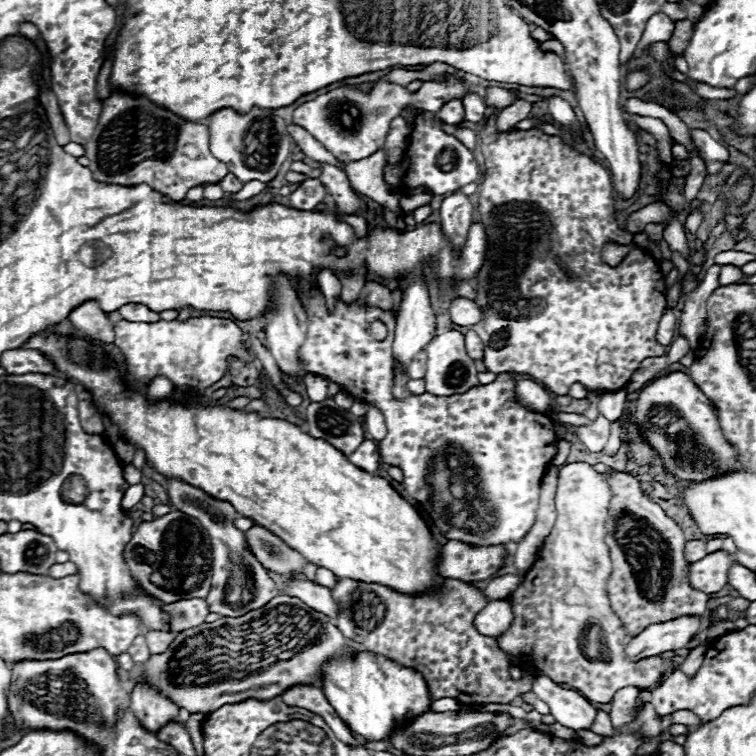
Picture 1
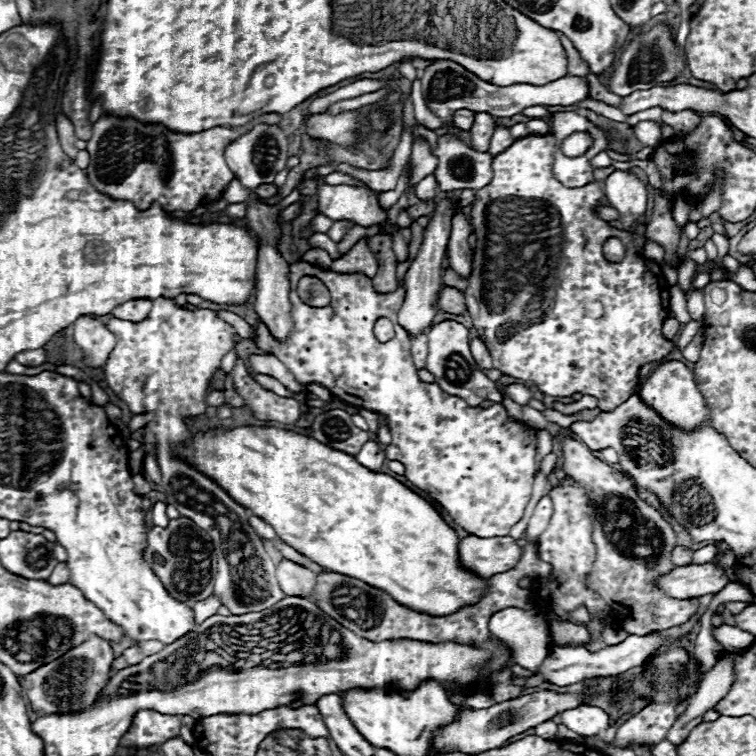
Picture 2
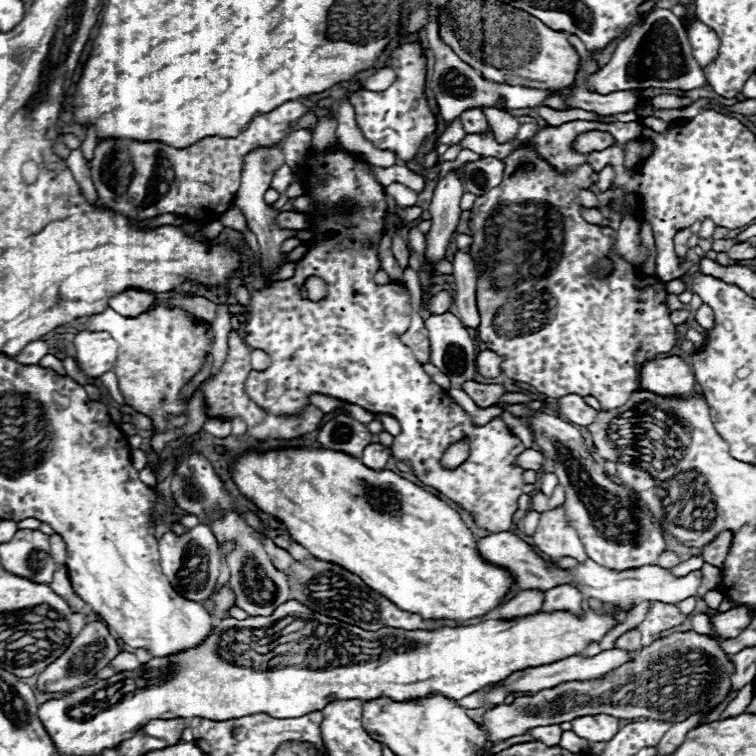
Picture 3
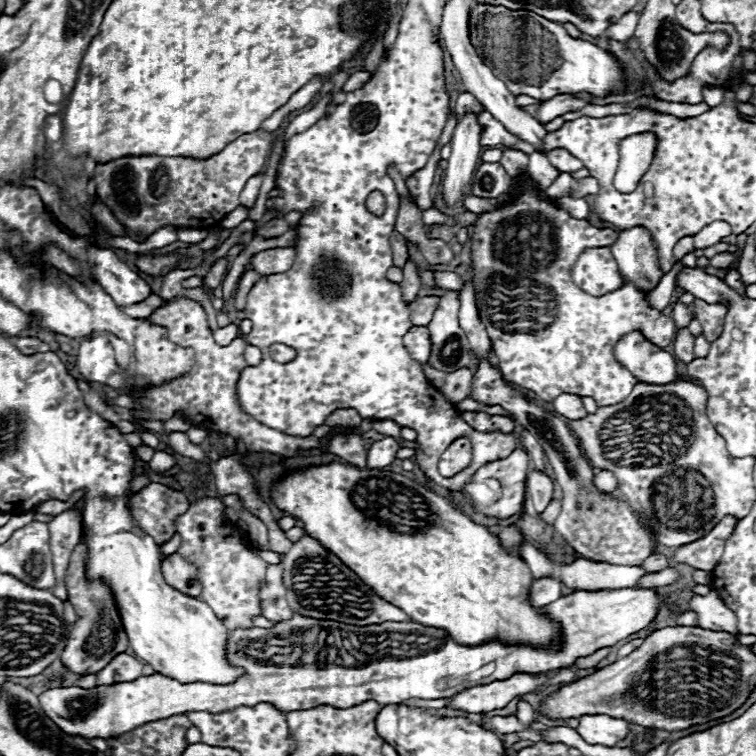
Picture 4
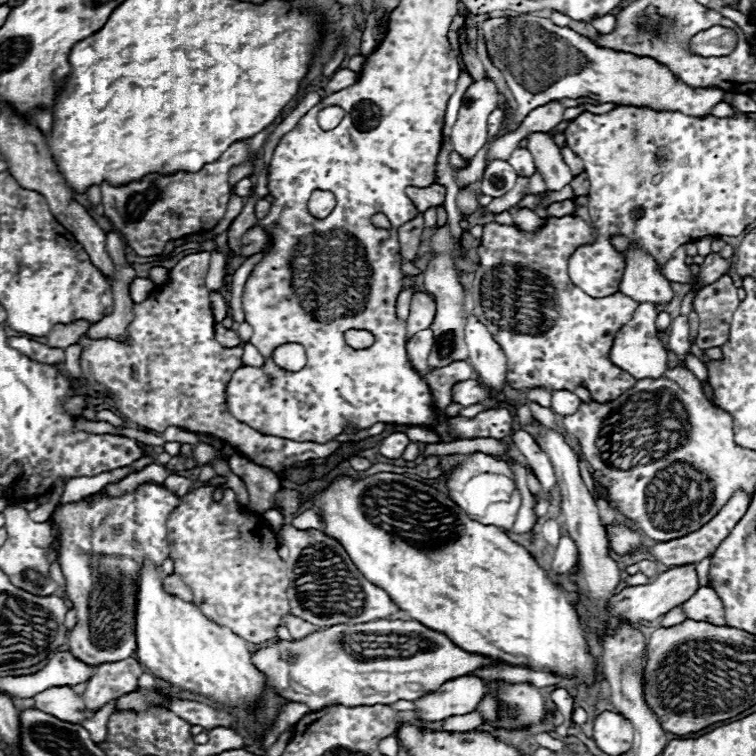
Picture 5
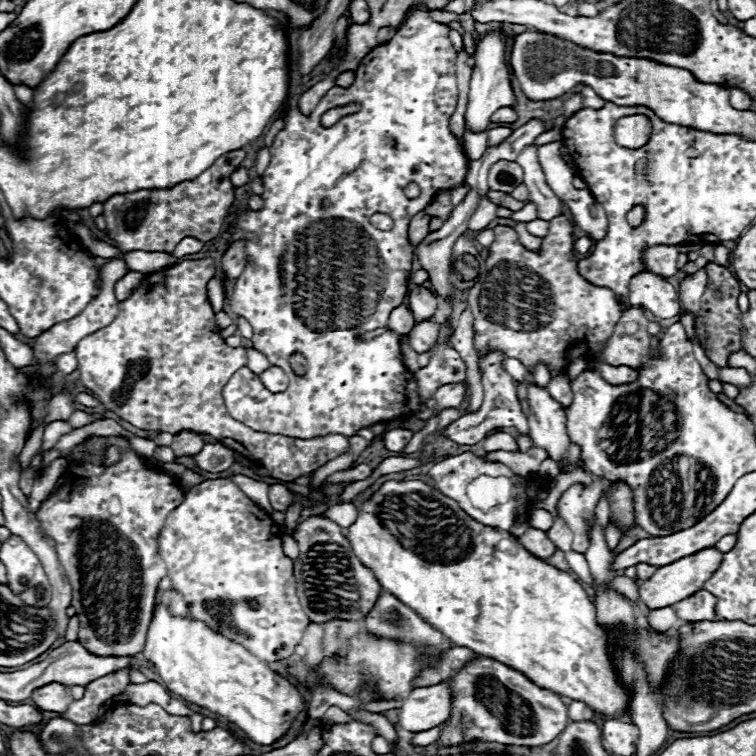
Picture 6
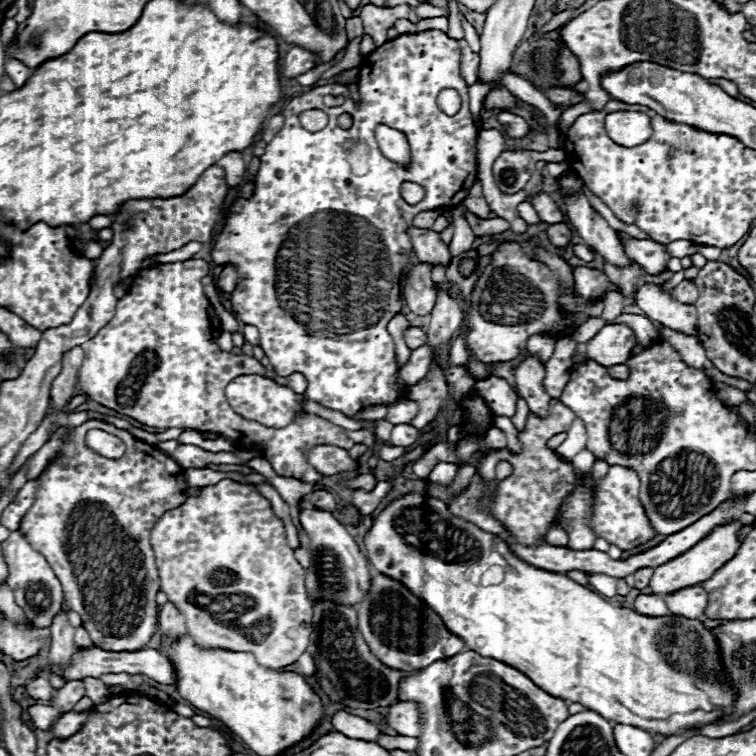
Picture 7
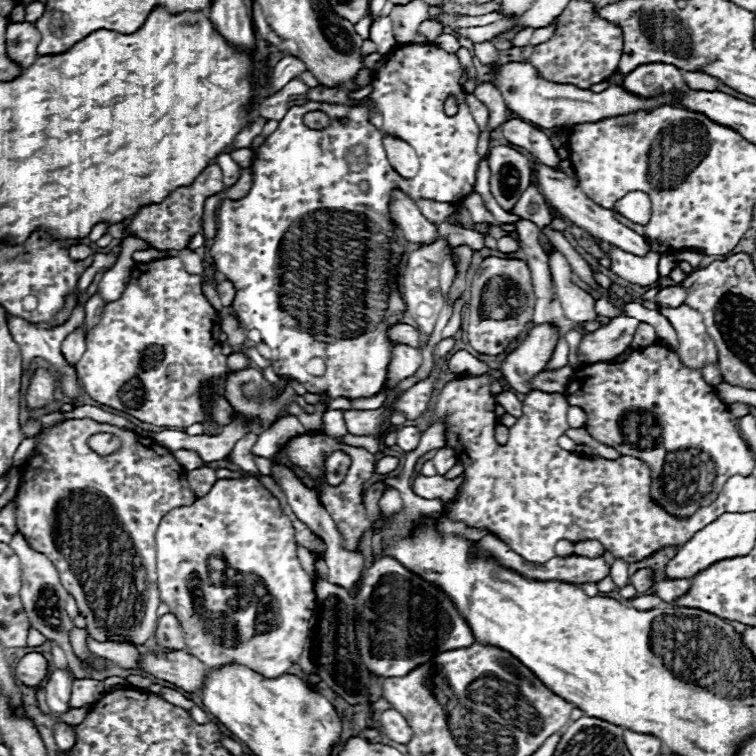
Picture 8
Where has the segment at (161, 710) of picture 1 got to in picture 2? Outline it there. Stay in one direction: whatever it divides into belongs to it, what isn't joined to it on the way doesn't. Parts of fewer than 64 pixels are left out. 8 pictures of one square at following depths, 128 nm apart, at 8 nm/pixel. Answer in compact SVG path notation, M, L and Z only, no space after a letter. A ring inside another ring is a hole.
M142 710L136 714L132 728L120 740L120 748L152 748L162 746L166 740L180 734L180 718L166 716L154 710Z

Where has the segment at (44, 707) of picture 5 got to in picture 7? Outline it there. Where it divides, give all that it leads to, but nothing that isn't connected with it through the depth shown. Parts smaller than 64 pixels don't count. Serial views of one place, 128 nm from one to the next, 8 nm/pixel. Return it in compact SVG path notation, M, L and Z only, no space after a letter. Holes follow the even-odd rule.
M32 678L28 684L26 684L26 690L32 698L36 700L50 700L54 698L54 688L44 680L44 678Z

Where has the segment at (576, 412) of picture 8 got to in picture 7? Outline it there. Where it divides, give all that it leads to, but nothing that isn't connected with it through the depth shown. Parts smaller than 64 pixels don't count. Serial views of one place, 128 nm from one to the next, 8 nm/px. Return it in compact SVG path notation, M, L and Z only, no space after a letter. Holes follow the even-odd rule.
M574 418L572 426L570 426L570 430L568 430L568 438L556 448L556 452L558 452L560 458L572 460L572 458L582 450L584 444L586 444L586 428L584 428L582 420Z

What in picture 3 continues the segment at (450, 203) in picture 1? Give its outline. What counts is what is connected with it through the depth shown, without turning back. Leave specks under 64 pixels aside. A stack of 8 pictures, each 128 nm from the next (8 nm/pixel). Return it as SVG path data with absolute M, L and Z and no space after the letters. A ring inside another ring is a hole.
M456 252L454 260L454 278L456 278L456 292L454 292L454 306L458 312L458 318L466 328L478 328L480 314L476 306L476 266L470 254Z

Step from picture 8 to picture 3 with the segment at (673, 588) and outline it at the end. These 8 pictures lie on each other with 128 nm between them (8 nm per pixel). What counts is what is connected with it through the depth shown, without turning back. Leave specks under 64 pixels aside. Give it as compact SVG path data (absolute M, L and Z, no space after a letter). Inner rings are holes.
M732 608L728 612L710 614L710 622L722 638L736 638L750 624L750 620L752 616L746 608Z

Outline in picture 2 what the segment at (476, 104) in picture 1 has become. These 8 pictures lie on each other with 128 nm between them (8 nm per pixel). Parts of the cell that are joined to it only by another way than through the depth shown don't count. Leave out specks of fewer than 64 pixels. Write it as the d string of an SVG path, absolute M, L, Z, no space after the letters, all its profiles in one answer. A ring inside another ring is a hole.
M478 112L476 122L474 122L472 130L470 130L470 148L478 150L478 152L488 152L494 128L496 128L494 118L490 114L486 114L486 112Z

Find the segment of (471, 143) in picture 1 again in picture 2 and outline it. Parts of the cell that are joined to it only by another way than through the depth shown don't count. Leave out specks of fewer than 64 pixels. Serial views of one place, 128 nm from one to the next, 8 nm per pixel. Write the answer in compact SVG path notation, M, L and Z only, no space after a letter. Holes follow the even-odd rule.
M418 78L412 83L410 99L413 101L414 117L419 124L431 130L441 127L441 120L427 108L424 102L421 83Z

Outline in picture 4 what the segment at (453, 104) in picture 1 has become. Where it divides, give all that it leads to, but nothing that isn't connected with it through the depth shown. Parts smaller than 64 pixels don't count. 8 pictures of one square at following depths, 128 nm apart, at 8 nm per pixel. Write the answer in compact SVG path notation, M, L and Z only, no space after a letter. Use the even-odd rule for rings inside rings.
M484 110L480 114L478 122L482 124L482 136L480 136L482 146L498 146L498 144L502 144L502 146L514 146L514 148L518 148L518 150L522 150L526 154L534 152L534 148L528 142L524 142L524 140L516 138L514 134L510 134L498 120L494 120L494 116L490 112Z

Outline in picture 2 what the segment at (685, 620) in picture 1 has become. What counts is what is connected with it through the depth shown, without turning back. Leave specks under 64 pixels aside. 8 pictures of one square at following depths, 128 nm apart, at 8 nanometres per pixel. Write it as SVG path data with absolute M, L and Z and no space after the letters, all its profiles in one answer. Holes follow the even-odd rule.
M654 632L654 634L648 634L648 636L628 636L624 642L616 644L616 646L608 646L608 648L598 650L598 652L588 652L582 646L578 646L578 648L552 646L546 654L546 660L538 668L538 672L530 672L530 670L526 670L518 664L512 666L511 671L516 676L526 676L526 678L532 678L532 676L540 674L544 682L556 684L556 686L568 686L568 684L576 684L576 682L582 682L582 680L588 680L588 678L598 678L598 676L618 676L618 674L622 674L622 672L626 672L634 666L640 666L648 656L658 652L664 640L666 638L662 638L660 632Z

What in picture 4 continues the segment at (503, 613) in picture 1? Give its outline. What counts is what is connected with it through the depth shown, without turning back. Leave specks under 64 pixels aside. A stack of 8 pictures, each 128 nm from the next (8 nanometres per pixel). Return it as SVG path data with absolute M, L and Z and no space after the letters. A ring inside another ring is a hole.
M540 578L532 582L532 594L530 600L534 606L546 606L560 598L560 580L556 578Z

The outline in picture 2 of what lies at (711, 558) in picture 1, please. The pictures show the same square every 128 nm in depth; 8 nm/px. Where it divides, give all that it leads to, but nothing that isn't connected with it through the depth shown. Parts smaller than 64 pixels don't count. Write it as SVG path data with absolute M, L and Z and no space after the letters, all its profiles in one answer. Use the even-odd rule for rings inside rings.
M698 564L698 566L678 566L666 576L662 576L656 586L662 588L668 596L678 600L686 598L700 598L706 594L718 594L730 582L726 572L712 564Z

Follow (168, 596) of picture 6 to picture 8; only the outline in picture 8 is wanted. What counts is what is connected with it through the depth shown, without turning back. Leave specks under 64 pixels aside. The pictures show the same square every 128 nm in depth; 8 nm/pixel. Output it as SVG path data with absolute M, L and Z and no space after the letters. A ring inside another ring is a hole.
M164 614L158 620L158 628L152 636L156 640L156 644L160 644L162 648L170 648L170 650L180 650L184 648L184 636L182 636L182 626L178 622L178 618L174 614Z

